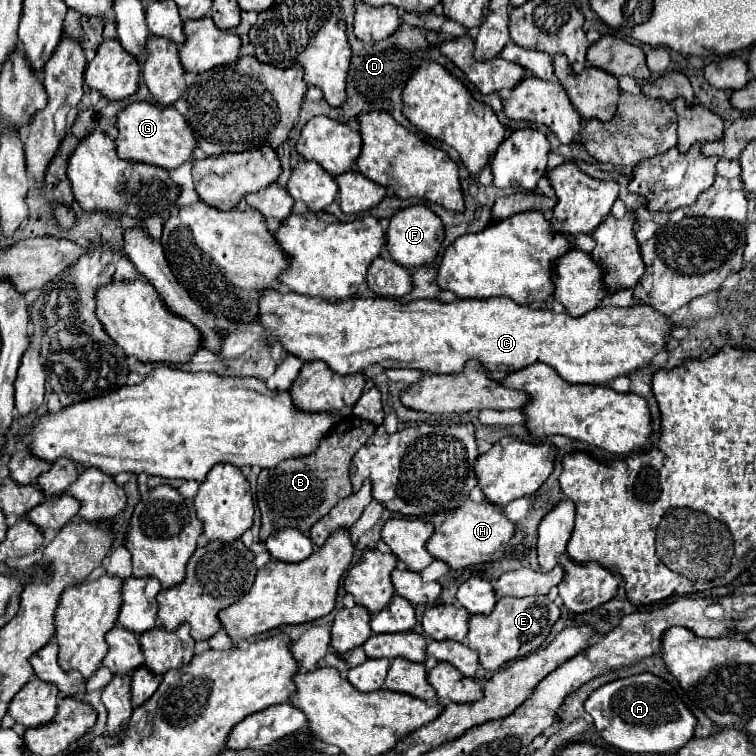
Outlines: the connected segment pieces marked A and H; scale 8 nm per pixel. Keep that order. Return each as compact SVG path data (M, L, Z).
M639 673L601 685L585 701L585 711L593 717L597 733L613 747L627 753L677 753L697 725L679 693L653 673Z
M483 499L479 503L465 501L453 515L449 515L439 531L433 533L433 537L427 543L427 551L435 557L445 561L451 569L463 569L477 563L497 561L503 557L507 541L515 533L515 523L505 517L505 513L491 501Z

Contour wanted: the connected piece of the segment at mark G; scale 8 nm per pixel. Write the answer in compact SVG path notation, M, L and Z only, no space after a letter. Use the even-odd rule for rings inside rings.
M145 101L131 103L127 109L121 111L121 117L117 119L117 129L119 139L115 141L115 145L121 159L149 163L163 169L175 169L185 161L191 161L197 149L197 139L189 129L187 119L175 107L159 107Z

